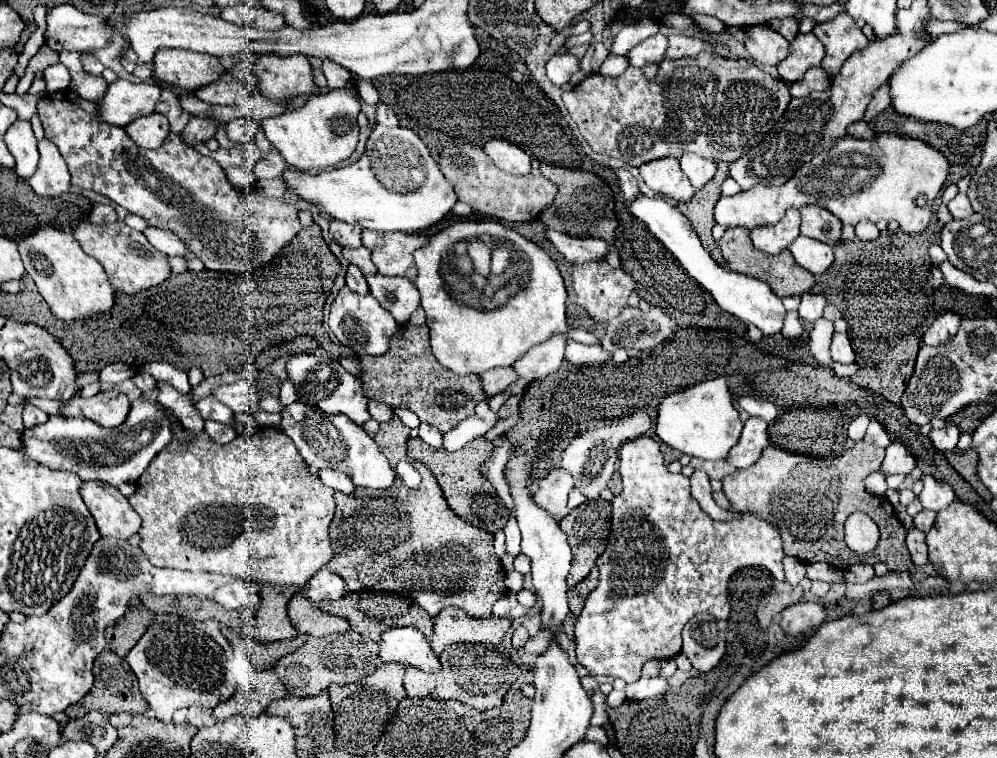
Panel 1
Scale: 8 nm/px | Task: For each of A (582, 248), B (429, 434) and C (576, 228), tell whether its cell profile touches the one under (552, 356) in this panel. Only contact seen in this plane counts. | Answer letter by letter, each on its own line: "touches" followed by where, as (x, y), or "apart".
A: apart
B: apart
C: apart

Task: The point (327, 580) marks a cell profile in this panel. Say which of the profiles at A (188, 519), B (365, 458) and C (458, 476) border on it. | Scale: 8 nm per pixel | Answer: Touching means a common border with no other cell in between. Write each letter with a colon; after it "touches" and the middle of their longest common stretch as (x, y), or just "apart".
A: touches (313, 576)
B: apart
C: apart

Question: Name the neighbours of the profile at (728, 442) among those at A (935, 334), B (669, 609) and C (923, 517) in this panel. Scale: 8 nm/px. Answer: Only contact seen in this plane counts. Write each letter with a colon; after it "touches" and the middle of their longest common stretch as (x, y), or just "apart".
A: apart
B: touches (658, 440)
C: apart

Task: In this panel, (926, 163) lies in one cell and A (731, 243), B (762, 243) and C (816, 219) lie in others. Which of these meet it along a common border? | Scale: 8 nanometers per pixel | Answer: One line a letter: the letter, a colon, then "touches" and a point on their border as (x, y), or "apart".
A: touches (739, 226)
B: touches (777, 221)
C: touches (826, 209)

